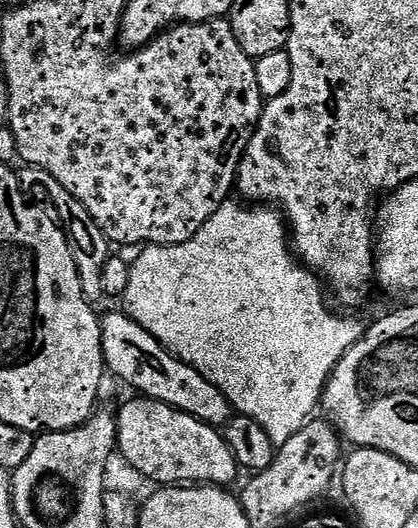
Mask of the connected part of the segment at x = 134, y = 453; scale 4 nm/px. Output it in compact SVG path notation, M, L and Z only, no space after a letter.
M131 396L123 407L118 407L115 423L117 424L117 450L123 458L143 478L159 482L160 487L169 486L222 486L230 487L231 481L241 474L239 461L233 456L226 437L216 427L205 424L169 404L161 404L152 398Z

